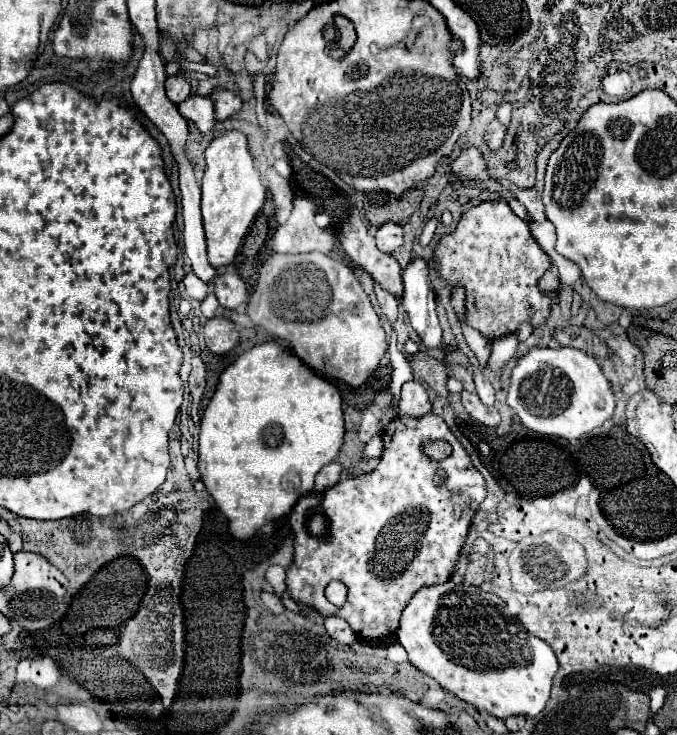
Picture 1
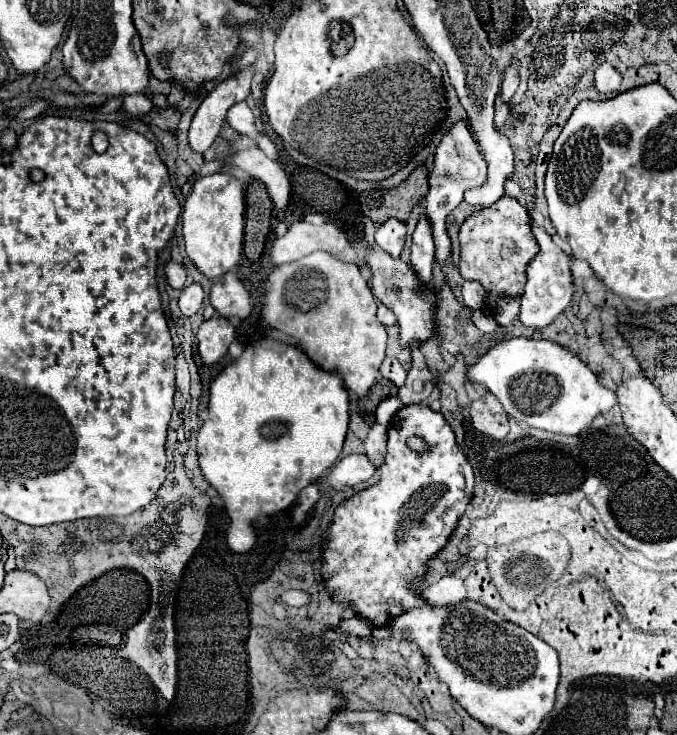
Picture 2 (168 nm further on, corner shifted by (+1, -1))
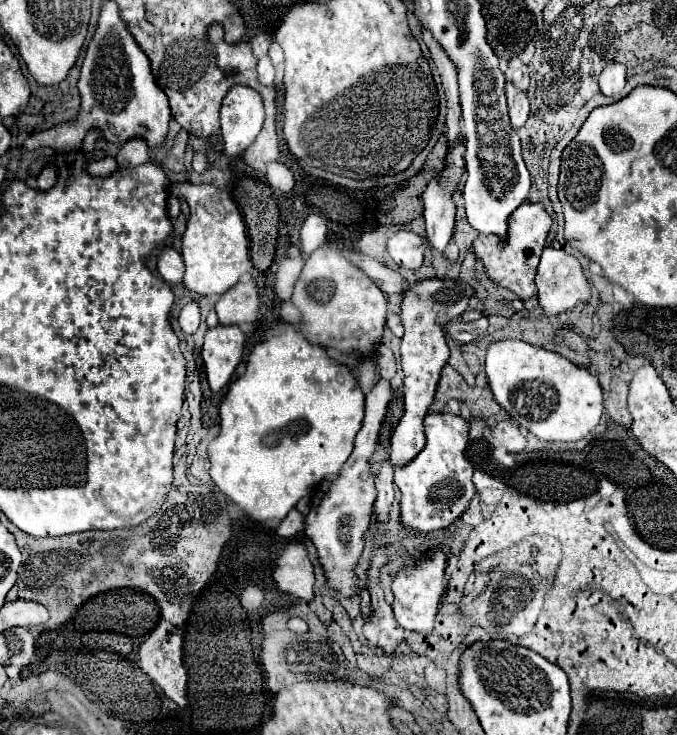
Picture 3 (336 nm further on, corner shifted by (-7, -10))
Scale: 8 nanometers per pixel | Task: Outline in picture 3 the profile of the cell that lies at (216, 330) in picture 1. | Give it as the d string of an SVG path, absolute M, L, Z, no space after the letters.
M217 325L205 333L203 361L207 381L215 393L219 393L235 373L237 363L243 357L245 335L237 325Z

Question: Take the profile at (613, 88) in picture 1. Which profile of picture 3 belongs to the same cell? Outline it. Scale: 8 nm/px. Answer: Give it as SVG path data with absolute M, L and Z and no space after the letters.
M615 63L615 65L605 67L605 71L599 77L599 87L601 87L603 95L607 95L607 97L619 95L621 89L625 87L625 65Z

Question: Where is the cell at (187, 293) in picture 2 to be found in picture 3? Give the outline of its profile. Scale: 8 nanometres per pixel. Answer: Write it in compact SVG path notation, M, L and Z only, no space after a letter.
M191 301L189 305L185 305L179 313L179 325L185 333L195 333L199 329L199 321L201 321L201 311L199 305L195 301Z

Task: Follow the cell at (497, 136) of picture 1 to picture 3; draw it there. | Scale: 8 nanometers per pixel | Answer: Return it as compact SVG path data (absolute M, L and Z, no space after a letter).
M511 83L505 85L507 91L507 101L509 101L509 117L511 117L511 125L513 127L521 127L527 121L529 115L529 101L525 91L515 89Z

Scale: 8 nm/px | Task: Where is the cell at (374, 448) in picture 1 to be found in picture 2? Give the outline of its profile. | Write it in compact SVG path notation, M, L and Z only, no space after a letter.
M351 454L341 458L325 478L319 480L319 490L345 490L353 488L359 482L365 482L373 476L375 468L371 468L371 462L367 462L365 454Z

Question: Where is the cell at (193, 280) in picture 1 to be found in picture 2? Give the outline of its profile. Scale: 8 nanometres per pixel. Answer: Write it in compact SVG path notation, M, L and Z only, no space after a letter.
M169 260L167 264L165 264L165 278L167 278L167 284L171 286L171 288L183 288L185 286L185 278L187 278L187 274L185 274L185 268L181 266L181 264L177 264L175 260Z

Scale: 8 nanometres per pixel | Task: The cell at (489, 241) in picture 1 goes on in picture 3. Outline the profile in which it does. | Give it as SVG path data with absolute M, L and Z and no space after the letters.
M523 203L519 209L513 211L511 219L507 221L507 239L499 243L495 235L479 235L473 243L473 253L477 261L483 263L489 281L497 287L503 287L517 295L521 301L535 297L535 283L533 277L537 273L539 257L545 247L547 233L551 229L551 217L541 207L541 203Z

